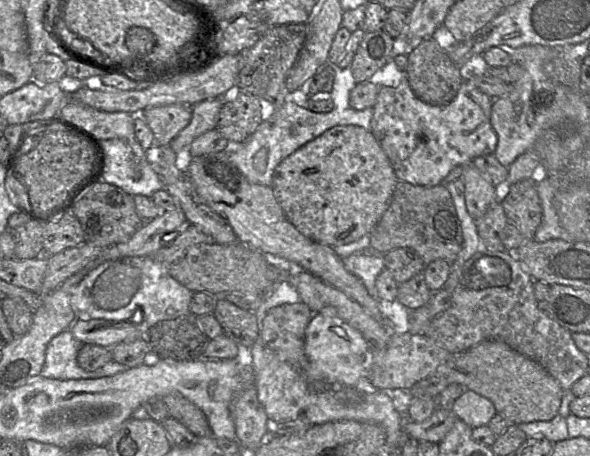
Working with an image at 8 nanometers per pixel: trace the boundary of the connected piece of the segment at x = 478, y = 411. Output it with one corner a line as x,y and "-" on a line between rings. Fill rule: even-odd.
467,390
451,405
455,416
471,428
487,425
497,413
493,403
478,393

